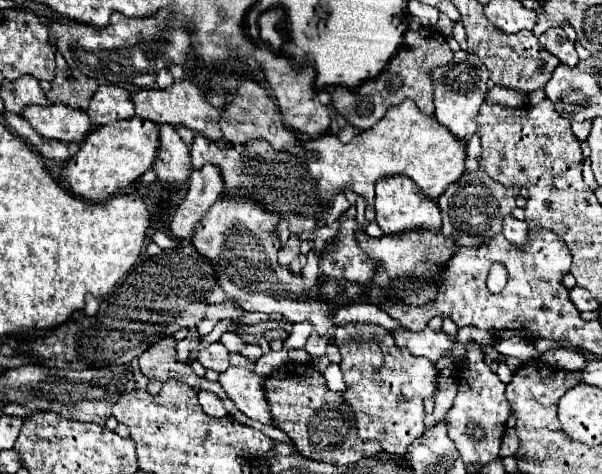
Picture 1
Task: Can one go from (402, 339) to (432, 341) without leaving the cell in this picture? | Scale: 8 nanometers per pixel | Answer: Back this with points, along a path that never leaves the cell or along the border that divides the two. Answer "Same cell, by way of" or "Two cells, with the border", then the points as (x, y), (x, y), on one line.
Same cell, by way of (417, 340)

